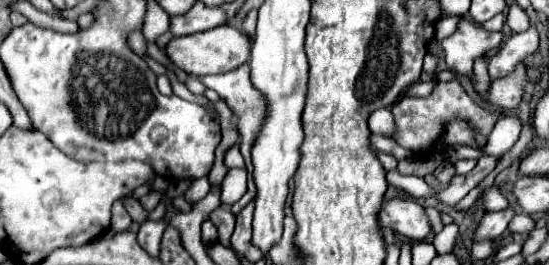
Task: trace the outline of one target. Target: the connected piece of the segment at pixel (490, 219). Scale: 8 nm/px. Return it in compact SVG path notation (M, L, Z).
M507 207L505 211L487 211L481 221L477 223L477 229L473 231L473 237L471 241L473 243L479 243L479 241L495 241L509 225L511 217L515 215L515 211L511 207Z

